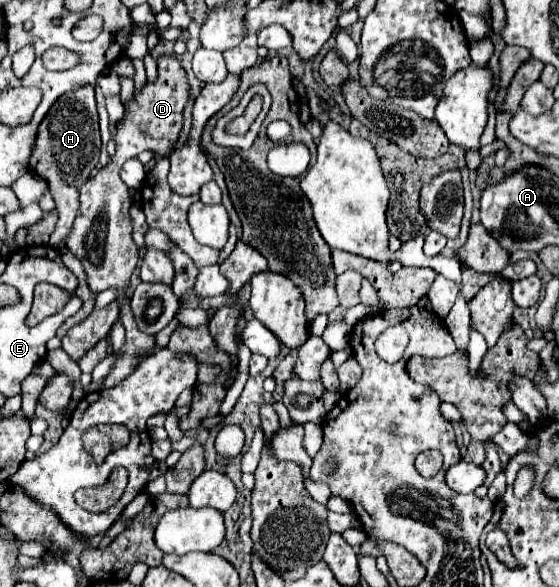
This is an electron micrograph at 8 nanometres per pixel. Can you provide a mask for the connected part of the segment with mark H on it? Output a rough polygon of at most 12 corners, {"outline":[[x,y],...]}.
{"outline":[[93,86],[43,118],[29,170],[47,180],[57,247],[79,212],[101,136]]}

